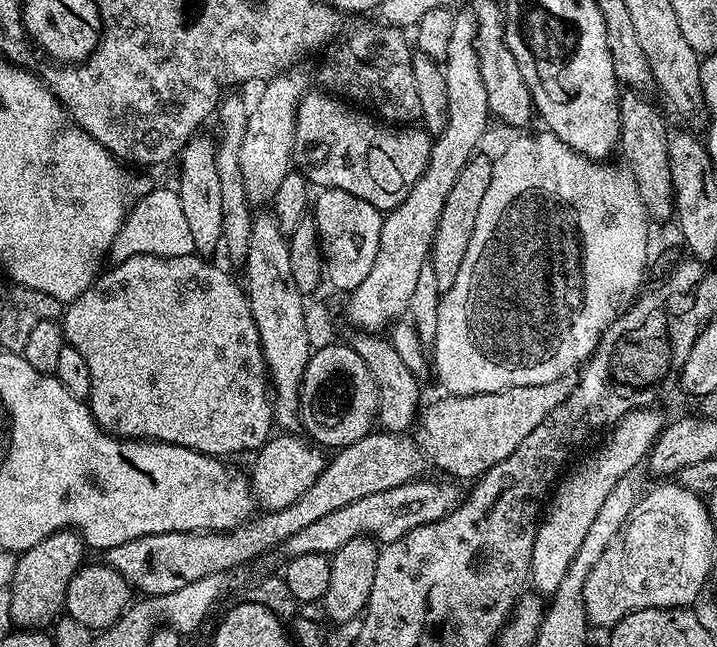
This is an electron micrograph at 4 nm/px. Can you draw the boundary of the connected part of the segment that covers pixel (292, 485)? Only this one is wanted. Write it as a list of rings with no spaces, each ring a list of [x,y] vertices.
[[[273,434],[255,453],[250,479],[252,482],[252,498],[261,509],[276,512],[280,508],[290,506],[310,486],[314,486],[317,476],[322,474],[326,456],[319,447],[313,446],[307,439],[299,440],[296,434]]]

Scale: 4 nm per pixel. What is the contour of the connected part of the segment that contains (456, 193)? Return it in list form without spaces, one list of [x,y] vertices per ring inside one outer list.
[[[477,154],[469,158],[466,166],[454,181],[454,187],[446,198],[446,206],[442,206],[442,218],[438,218],[438,230],[434,230],[430,267],[434,270],[434,278],[438,281],[441,294],[454,286],[454,278],[458,278],[458,270],[462,270],[462,258],[466,258],[466,250],[470,246],[470,237],[474,234],[474,222],[478,222],[478,210],[482,207],[482,198],[490,186],[493,157]]]

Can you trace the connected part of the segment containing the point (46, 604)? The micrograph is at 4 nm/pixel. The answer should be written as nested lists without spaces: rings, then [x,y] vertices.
[[[65,530],[42,538],[38,546],[30,546],[30,550],[17,555],[12,586],[6,592],[8,612],[17,629],[44,630],[61,615],[70,578],[85,563],[84,552],[86,545],[79,532]]]

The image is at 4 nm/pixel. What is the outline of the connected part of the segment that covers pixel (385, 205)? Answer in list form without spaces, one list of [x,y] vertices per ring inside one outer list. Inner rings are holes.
[[[319,91],[305,92],[296,108],[295,167],[304,173],[309,185],[316,187],[317,184],[317,189],[346,190],[354,194],[354,198],[362,198],[370,202],[370,206],[374,206],[382,214],[391,212],[404,201],[406,194],[414,186],[414,182],[422,178],[432,153],[433,137],[420,126],[389,126],[357,110],[351,103],[327,91]]]

